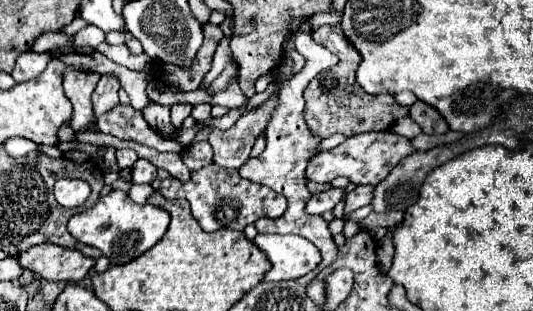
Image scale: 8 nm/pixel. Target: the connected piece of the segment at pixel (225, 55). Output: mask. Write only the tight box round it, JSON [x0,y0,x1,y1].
[200,38,232,89]

